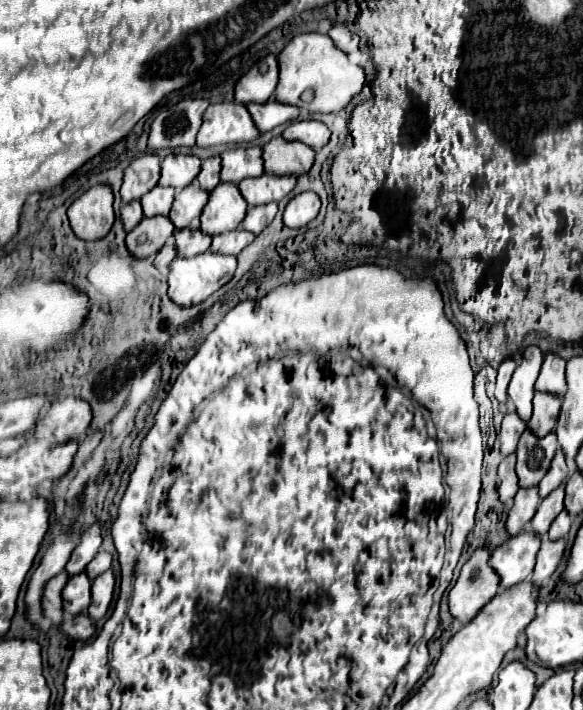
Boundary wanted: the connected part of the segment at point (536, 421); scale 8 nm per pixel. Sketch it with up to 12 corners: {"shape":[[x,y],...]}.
{"shape":[[536,391],[528,431],[546,437],[554,431],[560,399]]}

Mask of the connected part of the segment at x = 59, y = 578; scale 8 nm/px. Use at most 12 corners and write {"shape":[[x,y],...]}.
{"shape":[[68,573],[48,581],[42,597],[44,617],[62,625],[62,589]]}

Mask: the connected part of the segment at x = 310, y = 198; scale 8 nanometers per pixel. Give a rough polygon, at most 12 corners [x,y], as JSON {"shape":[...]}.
{"shape":[[316,193],[292,197],[284,209],[284,225],[306,227],[320,211]]}

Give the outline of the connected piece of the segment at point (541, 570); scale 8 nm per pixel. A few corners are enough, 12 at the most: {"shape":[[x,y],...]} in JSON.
{"shape":[[544,539],[532,573],[542,587],[562,559],[564,539]]}

